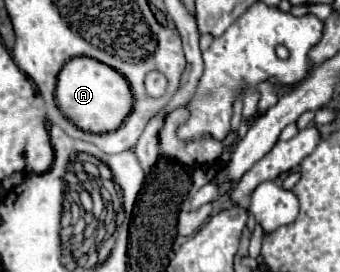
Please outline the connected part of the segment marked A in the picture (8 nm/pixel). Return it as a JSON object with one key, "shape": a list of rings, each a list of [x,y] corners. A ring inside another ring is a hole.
{"shape":[[[76,57],[58,73],[56,105],[66,118],[88,133],[108,133],[122,125],[132,107],[132,93],[126,79],[112,67],[94,59]]]}

